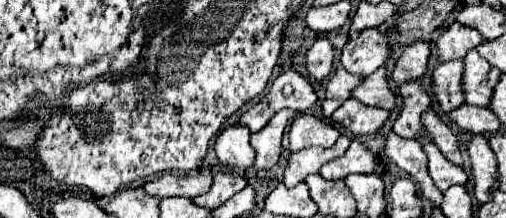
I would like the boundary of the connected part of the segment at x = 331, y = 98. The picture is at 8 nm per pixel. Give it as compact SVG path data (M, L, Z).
M338 67L326 87L326 99L322 103L324 117L330 117L346 99L350 99L352 89L356 89L356 85L360 85L360 81L362 81L360 77L348 73L344 67Z

